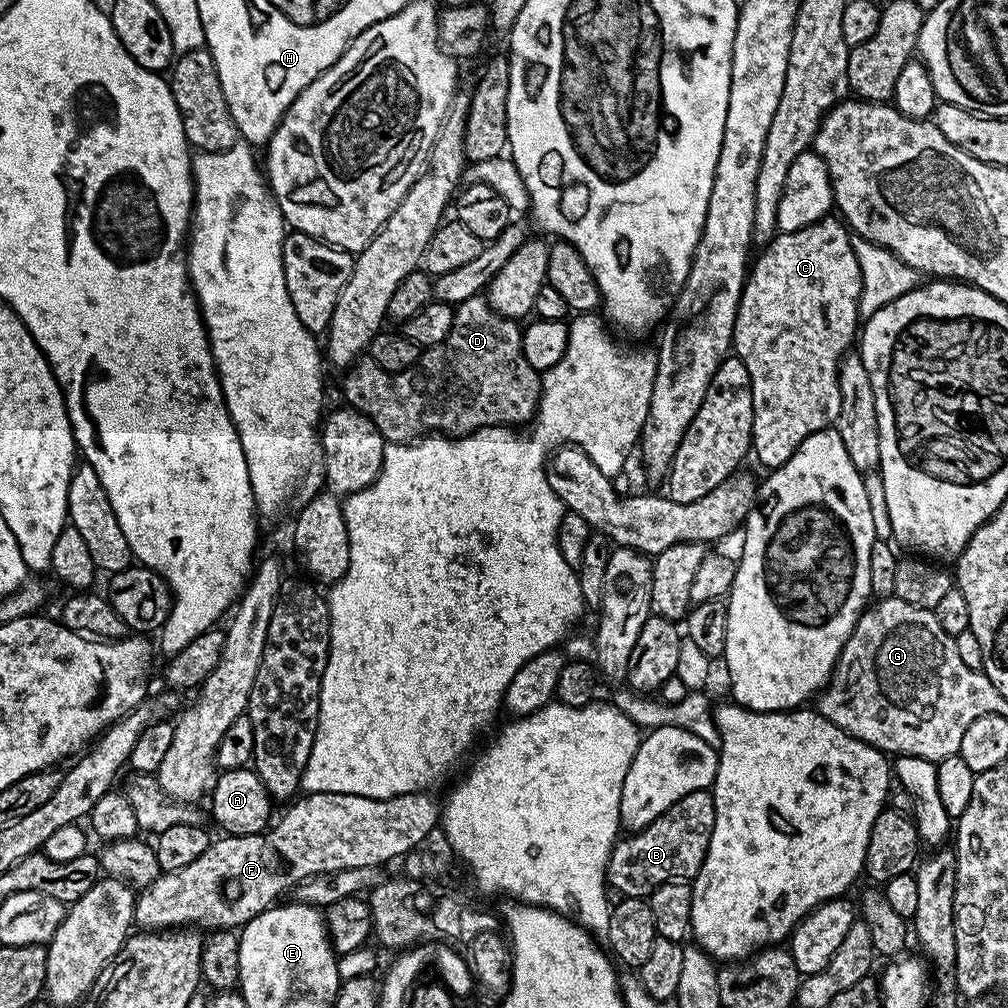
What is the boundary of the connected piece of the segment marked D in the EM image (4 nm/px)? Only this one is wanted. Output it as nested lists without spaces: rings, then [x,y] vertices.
[[[483,295],[472,296],[469,300],[463,301],[461,304],[455,305],[454,315],[452,317],[452,329],[441,344],[434,345],[433,348],[425,348],[420,353],[420,362],[405,372],[387,372],[382,370],[370,358],[364,358],[359,361],[347,373],[348,376],[344,380],[344,400],[349,405],[356,408],[362,414],[368,416],[371,422],[377,426],[378,430],[384,436],[388,444],[410,444],[429,434],[443,434],[449,438],[459,438],[461,436],[469,436],[472,432],[477,432],[480,428],[499,428],[501,426],[520,426],[516,424],[527,425],[529,421],[535,417],[536,408],[540,404],[540,382],[541,373],[536,372],[530,363],[526,362],[523,354],[524,350],[524,334],[521,325],[515,320],[508,320],[505,316],[499,316],[497,312],[491,308],[487,299]]]

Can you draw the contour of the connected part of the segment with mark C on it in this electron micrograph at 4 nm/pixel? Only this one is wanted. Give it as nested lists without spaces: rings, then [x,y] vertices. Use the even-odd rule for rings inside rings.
[[[825,218],[813,224],[807,224],[802,230],[780,232],[773,235],[772,239],[759,249],[760,257],[757,260],[755,257],[751,261],[744,281],[744,289],[740,295],[740,305],[736,311],[734,334],[732,335],[732,348],[735,355],[739,356],[740,361],[746,366],[746,374],[750,378],[750,390],[752,391],[752,446],[750,452],[753,457],[756,455],[757,462],[765,464],[765,469],[768,470],[781,468],[796,453],[798,446],[802,446],[802,442],[806,438],[810,438],[810,434],[825,431],[835,421],[840,409],[840,391],[838,390],[836,373],[842,357],[851,349],[848,347],[851,344],[853,347],[854,337],[858,332],[856,320],[861,319],[858,302],[860,301],[862,276],[858,260],[852,250],[853,239],[850,237],[849,229],[839,219],[836,219],[837,221],[832,219]]]

